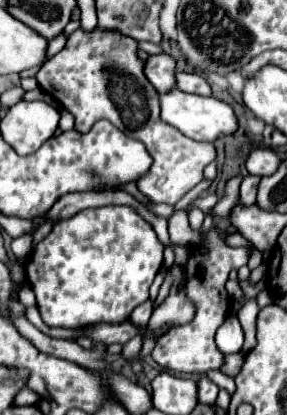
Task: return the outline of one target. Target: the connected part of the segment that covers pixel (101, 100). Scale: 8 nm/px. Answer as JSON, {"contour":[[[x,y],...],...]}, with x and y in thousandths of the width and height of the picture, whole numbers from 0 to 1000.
{"contour":[[[261,72],[240,82],[226,116],[143,159],[129,193],[164,227],[261,280],[261,313],[310,318],[338,289],[380,289],[443,328],[491,337],[533,376],[533,395],[498,439],[477,439],[477,453],[540,492],[617,492],[707,434],[707,405],[749,386],[749,357],[735,342],[693,347],[645,333],[561,289],[554,227],[505,193],[505,149],[477,135],[477,120],[477,96],[408,72]]]}

